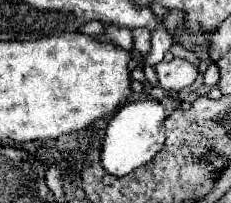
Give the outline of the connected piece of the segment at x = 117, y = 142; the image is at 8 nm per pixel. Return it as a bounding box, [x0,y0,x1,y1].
[102,100,166,176]

